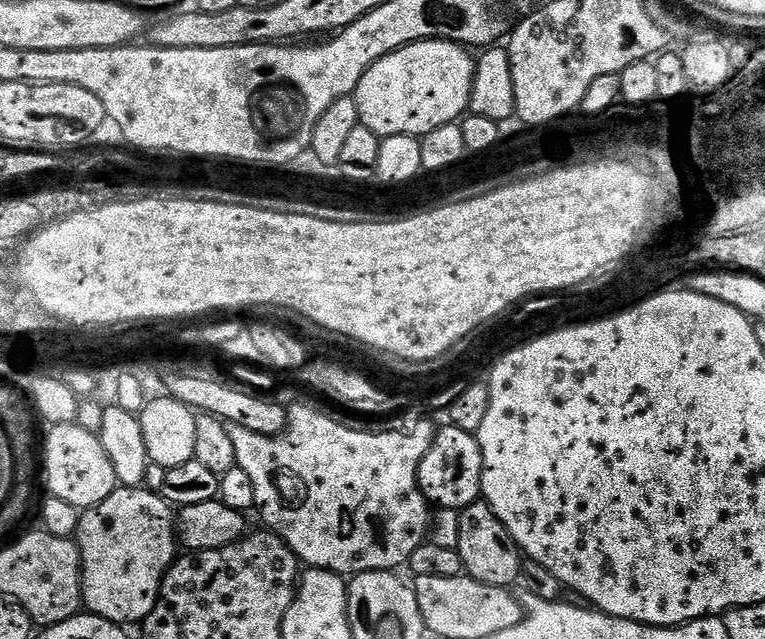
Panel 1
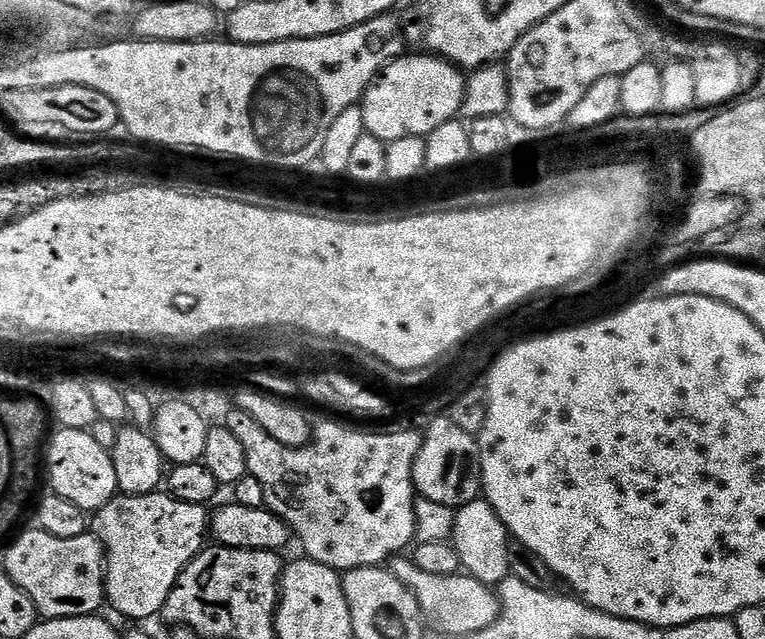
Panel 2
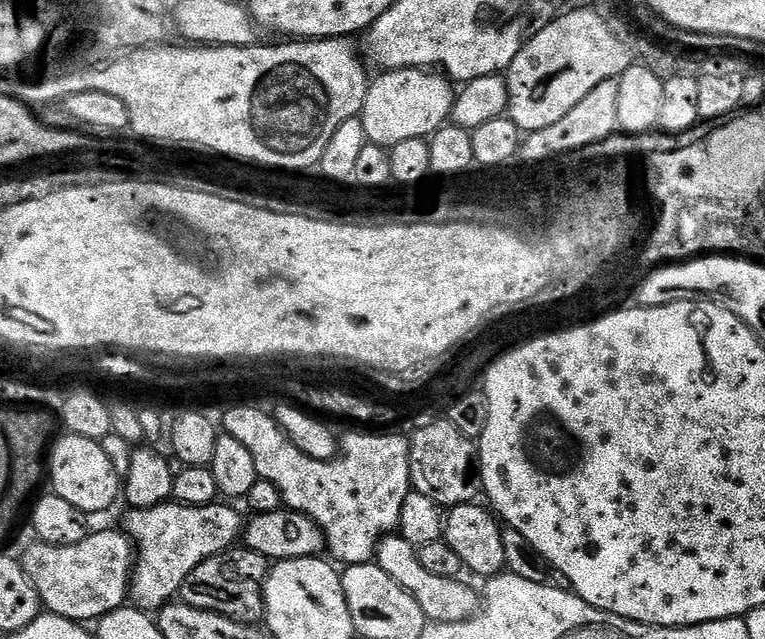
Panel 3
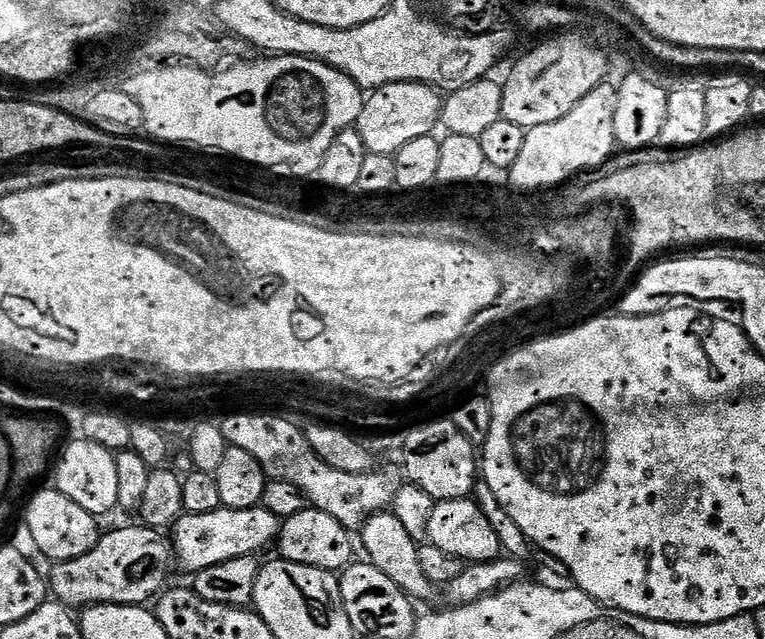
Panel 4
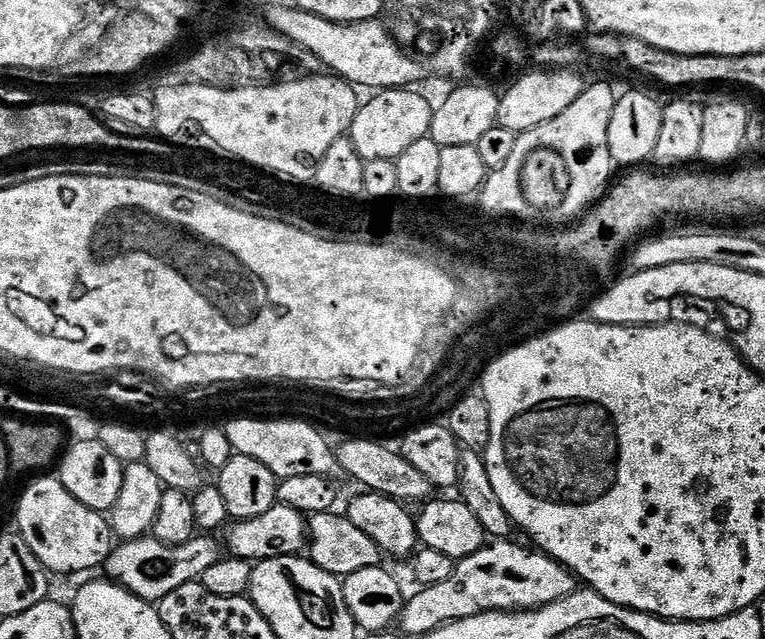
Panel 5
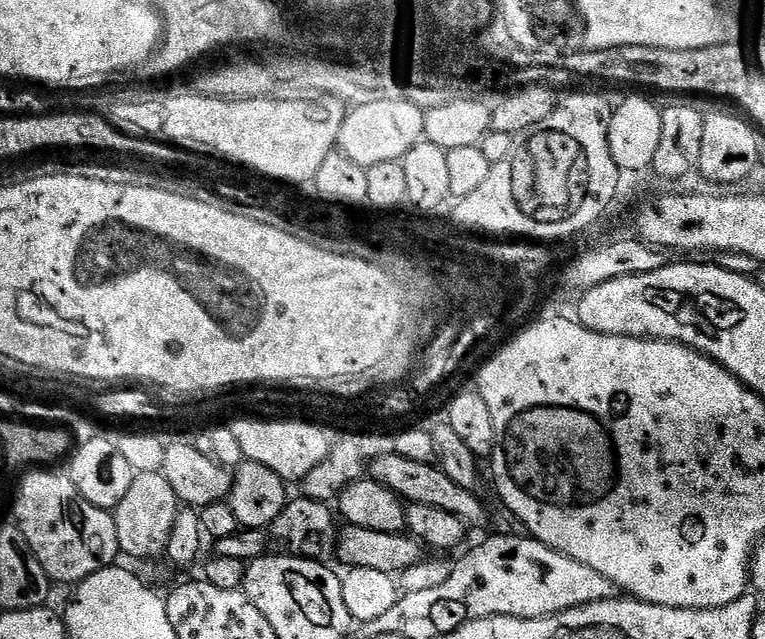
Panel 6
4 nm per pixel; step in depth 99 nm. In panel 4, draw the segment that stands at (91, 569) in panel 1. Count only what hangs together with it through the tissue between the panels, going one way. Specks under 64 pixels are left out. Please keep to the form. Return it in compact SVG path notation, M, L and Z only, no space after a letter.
M257 506L246 510L230 510L221 507L218 510L210 510L210 514L184 514L170 528L170 543L174 553L174 560L188 571L195 574L206 570L210 566L218 566L222 562L230 562L234 558L243 556L256 556L260 554L267 544L275 545L280 535L282 520L272 514L270 510Z

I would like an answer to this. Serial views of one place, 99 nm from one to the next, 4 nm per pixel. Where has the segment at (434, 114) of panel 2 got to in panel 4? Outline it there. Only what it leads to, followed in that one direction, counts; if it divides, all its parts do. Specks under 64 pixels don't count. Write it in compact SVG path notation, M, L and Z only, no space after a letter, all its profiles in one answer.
M398 82L375 89L365 99L355 128L362 134L362 142L366 142L366 150L374 154L395 156L406 142L414 138L433 135L440 124L442 96L430 84L414 82Z

